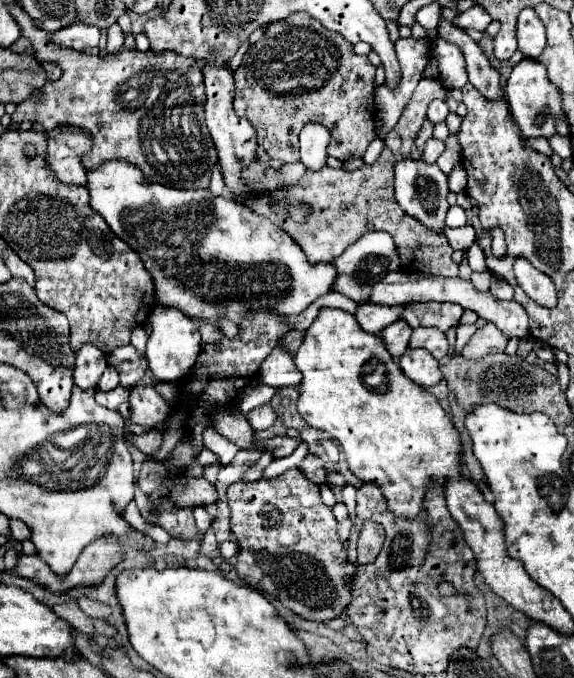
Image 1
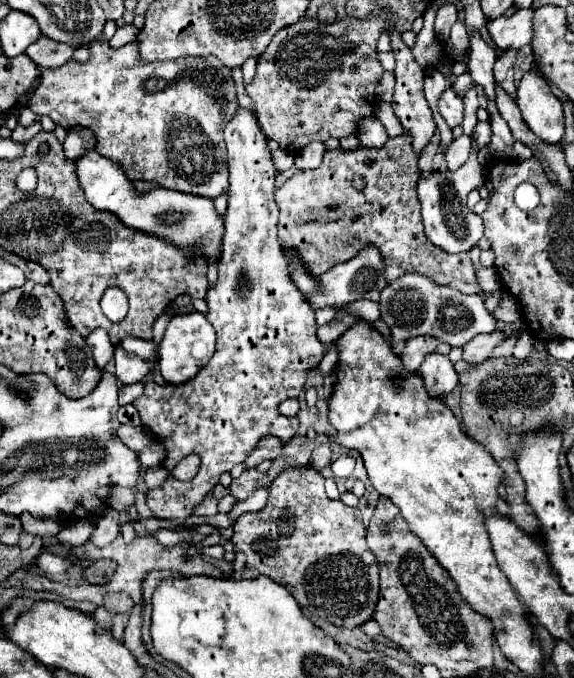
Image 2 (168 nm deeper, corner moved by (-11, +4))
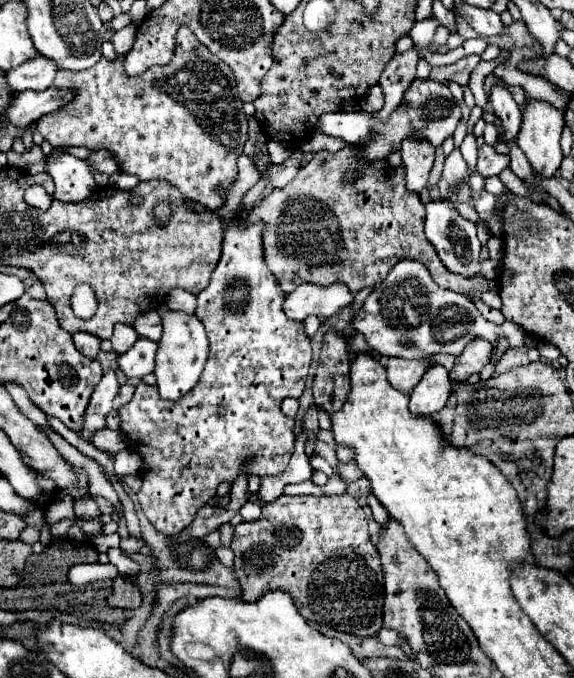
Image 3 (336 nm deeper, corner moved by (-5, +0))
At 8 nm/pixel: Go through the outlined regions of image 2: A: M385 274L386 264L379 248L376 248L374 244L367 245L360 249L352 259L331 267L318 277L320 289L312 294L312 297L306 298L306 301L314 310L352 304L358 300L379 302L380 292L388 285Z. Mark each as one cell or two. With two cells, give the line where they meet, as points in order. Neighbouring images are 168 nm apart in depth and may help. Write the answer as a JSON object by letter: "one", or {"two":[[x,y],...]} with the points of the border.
{"A":"one"}

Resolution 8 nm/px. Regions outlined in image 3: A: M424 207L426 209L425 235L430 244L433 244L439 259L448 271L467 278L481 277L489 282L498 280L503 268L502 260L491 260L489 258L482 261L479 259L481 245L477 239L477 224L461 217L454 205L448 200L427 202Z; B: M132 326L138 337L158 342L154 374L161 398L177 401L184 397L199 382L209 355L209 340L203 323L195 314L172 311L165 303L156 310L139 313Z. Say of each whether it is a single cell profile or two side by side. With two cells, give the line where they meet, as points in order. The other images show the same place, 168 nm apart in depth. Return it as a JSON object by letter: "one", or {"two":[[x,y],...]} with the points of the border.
{"A":"one","B":{"two":[[156,309],[162,325],[160,339],[157,341]]}}

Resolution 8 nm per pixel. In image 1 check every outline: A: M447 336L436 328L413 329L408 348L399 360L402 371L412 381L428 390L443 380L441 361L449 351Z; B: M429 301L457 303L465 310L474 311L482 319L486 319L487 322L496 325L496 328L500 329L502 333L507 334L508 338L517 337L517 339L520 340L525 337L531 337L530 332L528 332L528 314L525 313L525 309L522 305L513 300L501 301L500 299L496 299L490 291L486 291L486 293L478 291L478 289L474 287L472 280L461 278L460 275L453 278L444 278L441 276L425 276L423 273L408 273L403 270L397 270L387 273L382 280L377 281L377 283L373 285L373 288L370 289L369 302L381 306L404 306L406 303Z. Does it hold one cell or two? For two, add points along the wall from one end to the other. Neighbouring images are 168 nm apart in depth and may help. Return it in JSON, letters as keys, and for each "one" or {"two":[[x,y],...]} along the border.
{"A":{"two":[[408,348],[424,348],[440,361]]},"B":"one"}

